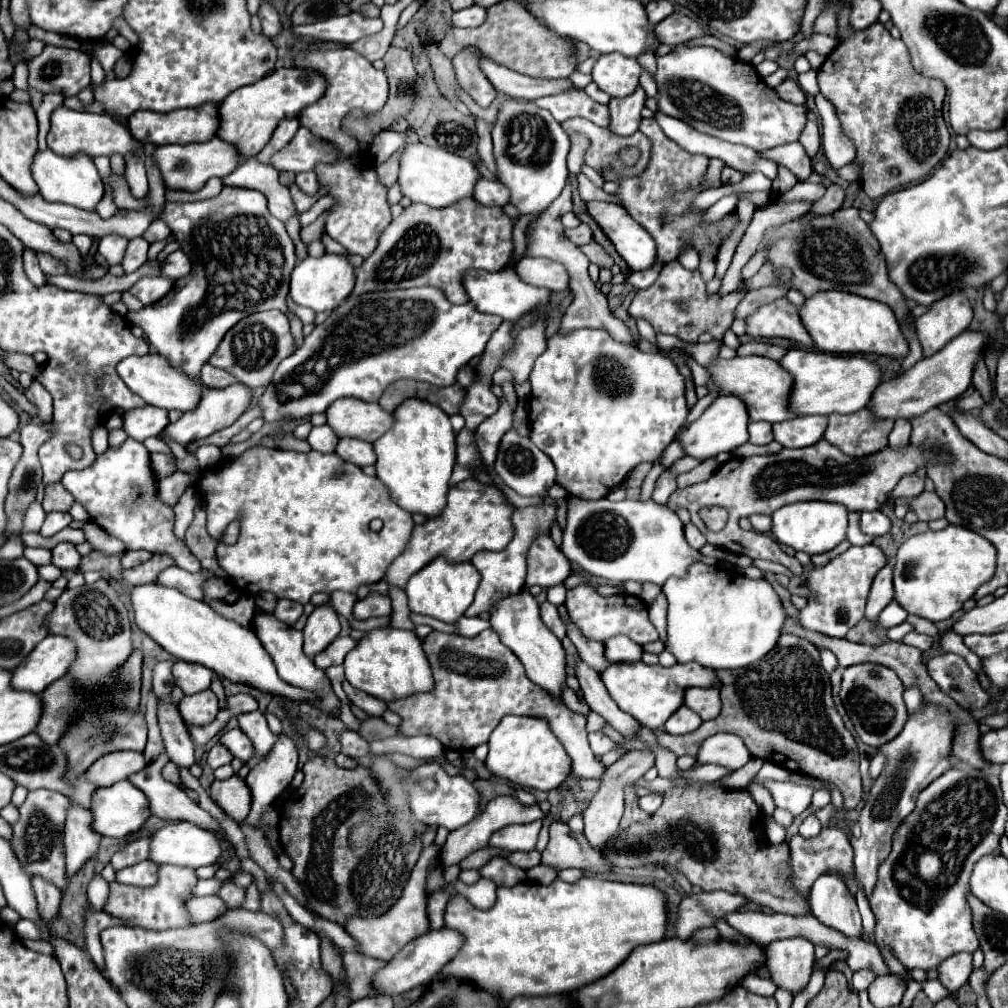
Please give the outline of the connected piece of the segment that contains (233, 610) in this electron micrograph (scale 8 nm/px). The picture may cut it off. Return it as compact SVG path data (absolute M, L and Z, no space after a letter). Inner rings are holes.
M251 595L249 597L241 597L233 605L227 605L227 603L221 603L221 601L209 601L209 605L217 613L221 613L223 617L233 619L243 627L251 627L251 619L253 619L253 613L255 613L255 599Z

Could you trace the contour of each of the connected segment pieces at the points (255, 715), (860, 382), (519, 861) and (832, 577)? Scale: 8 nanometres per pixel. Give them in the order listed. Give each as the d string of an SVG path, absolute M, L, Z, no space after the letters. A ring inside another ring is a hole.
M261 711L241 713L241 715L237 715L237 721L239 721L239 727L249 735L249 739L255 745L255 757L249 761L249 767L253 767L263 755L269 753L269 749L277 741L277 735L271 733L271 729L267 727L267 721L265 721Z
M789 349L779 365L793 375L793 387L789 393L789 411L793 415L833 415L833 413L855 413L861 411L871 393L881 381L875 363L863 355L829 355L813 353L803 349Z
M527 851L527 853L509 853L507 855L507 861L513 863L515 867L521 867L521 869L531 869L535 865L541 863L541 853L539 851Z
M863 545L849 547L843 555L835 557L821 569L815 567L807 577L807 587L811 589L811 595L807 597L807 607L801 609L801 625L809 631L817 631L827 637L845 637L847 631L863 619L873 577L885 563L887 557L879 547Z

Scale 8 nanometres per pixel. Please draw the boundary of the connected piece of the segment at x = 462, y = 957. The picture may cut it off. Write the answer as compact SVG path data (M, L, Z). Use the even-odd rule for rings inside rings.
M583 877L577 883L565 883L561 879L555 879L551 885L539 885L539 883L531 883L531 881L523 881L515 887L499 887L497 889L497 901L491 909L477 909L473 907L463 895L455 893L445 909L445 925L453 931L461 931L461 935L465 935L465 947L461 947L461 951L439 971L435 981L445 981L445 979L453 979L457 977L459 981L467 981L473 983L475 987L495 995L497 999L501 999L503 1003L509 1003L515 997L545 997L545 995L569 995L569 991L579 989L581 985L587 985L607 973L611 973L627 955L631 949L635 949L637 945L643 943L655 943L661 941L665 935L665 923L667 923L667 909L665 909L665 895L651 885L633 885L633 883L615 883L615 881L607 881L607 879L599 879L599 877Z

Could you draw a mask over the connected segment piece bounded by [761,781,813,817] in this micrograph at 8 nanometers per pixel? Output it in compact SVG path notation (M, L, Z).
M763 781L763 787L767 787L775 799L775 805L779 809L787 809L793 817L801 815L809 803L813 789L807 785L795 785L795 783L777 783L777 781Z

